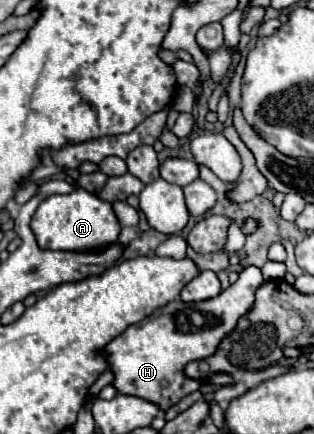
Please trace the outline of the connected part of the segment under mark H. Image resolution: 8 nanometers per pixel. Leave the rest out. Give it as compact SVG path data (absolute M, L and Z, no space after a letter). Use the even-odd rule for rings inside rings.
M246 266L244 272L240 272L238 282L216 298L194 304L186 304L180 298L172 300L138 324L126 328L102 350L110 372L114 374L112 386L120 394L146 398L158 404L162 410L198 390L200 382L188 378L184 374L184 366L192 360L202 360L216 352L218 342L226 336L226 332L232 332L238 318L252 308L254 292L262 286L262 282L262 272L256 266Z

